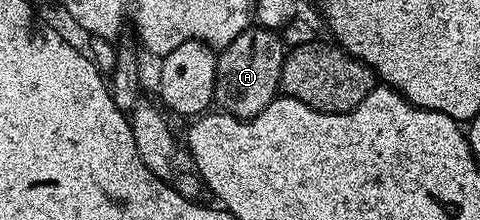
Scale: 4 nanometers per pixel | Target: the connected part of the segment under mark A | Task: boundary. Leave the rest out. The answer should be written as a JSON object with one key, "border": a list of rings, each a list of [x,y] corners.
{"border":[[[251,26],[245,28],[226,48],[217,53],[215,66],[215,92],[213,103],[221,111],[234,116],[237,120],[250,120],[256,114],[260,114],[271,102],[276,99],[282,83],[282,67],[286,61],[287,45],[282,45],[282,40],[277,31],[272,28]]]}

